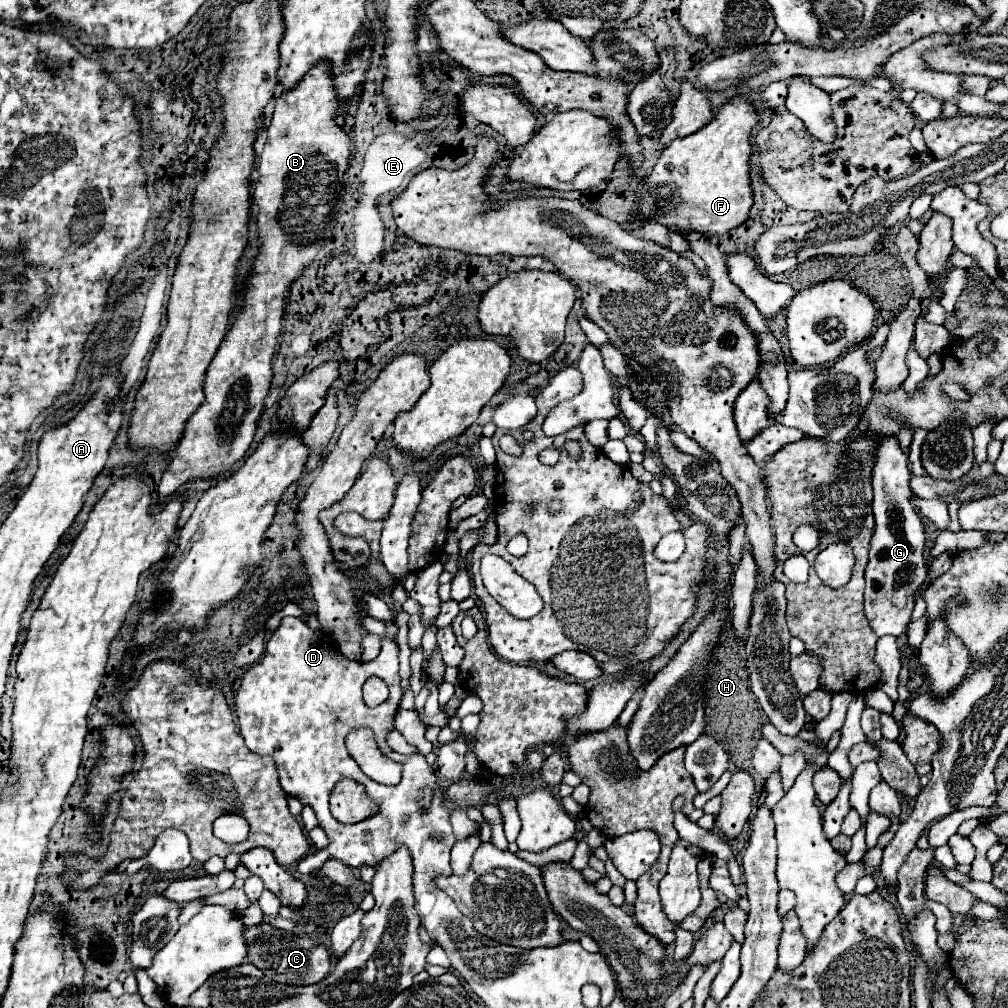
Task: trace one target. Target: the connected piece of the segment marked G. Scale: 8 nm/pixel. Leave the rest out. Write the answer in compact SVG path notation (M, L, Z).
M881 436L873 466L875 468L871 472L871 486L875 494L873 514L877 526L871 542L869 564L865 570L865 616L877 636L891 634L899 638L907 632L907 624L915 606L915 592L927 576L927 566L923 558L925 528L911 502L911 472L907 468L907 452L901 450L897 438Z

